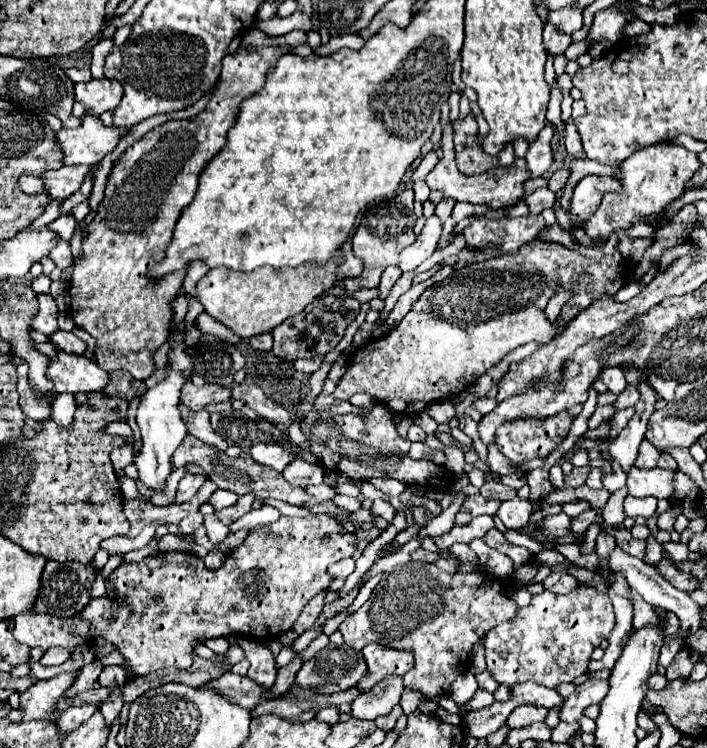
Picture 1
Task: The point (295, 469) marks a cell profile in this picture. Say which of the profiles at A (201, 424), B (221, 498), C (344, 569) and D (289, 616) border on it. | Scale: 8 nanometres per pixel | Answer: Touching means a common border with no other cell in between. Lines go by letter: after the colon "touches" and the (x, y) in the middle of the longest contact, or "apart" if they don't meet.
A: apart
B: apart
C: apart
D: apart

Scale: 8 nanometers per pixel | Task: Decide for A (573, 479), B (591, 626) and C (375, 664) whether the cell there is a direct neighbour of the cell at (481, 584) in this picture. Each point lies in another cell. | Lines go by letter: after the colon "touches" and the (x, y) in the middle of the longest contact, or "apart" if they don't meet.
A: apart
B: touches (501, 623)
C: touches (395, 650)

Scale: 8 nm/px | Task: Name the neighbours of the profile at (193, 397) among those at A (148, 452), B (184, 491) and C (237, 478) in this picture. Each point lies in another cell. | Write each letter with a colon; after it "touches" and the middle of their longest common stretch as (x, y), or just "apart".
A: touches (180, 390)
B: apart
C: apart

